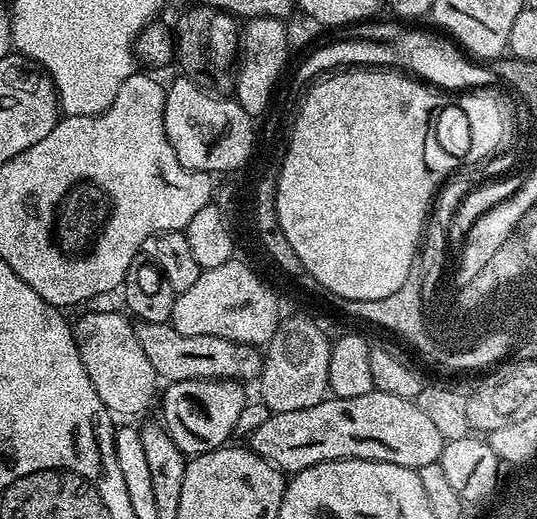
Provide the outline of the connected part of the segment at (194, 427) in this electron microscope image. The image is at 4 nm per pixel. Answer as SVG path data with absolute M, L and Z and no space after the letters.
M174 380L160 397L163 427L175 446L192 458L201 452L214 452L234 435L247 396L246 385L235 380Z

